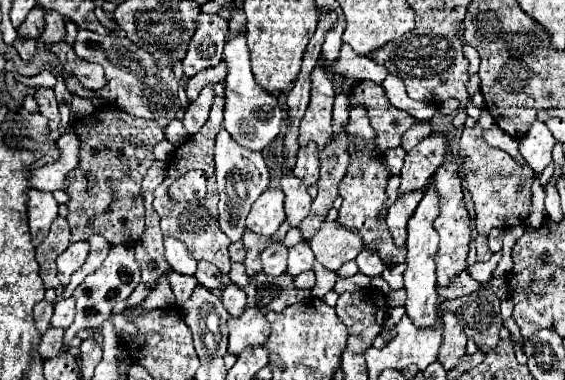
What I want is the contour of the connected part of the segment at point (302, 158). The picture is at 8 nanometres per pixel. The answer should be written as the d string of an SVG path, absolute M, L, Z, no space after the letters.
M308 143L306 147L298 149L296 165L292 167L292 175L302 179L302 183L306 187L316 185L316 181L318 181L318 169L320 169L318 153L320 153L320 149L316 147L316 143Z

